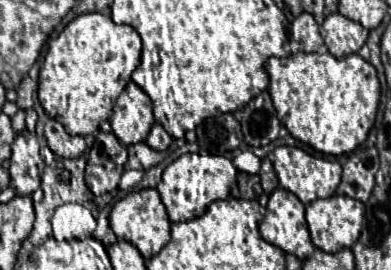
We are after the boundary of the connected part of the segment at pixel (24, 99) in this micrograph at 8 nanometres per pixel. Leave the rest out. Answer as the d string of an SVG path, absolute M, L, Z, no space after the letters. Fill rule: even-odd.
M28 76L22 78L20 88L16 90L16 92L18 92L18 100L16 100L16 104L18 104L20 108L24 108L24 110L30 108L30 106L32 106L32 94L34 94L34 90L36 90L36 82L30 80Z

